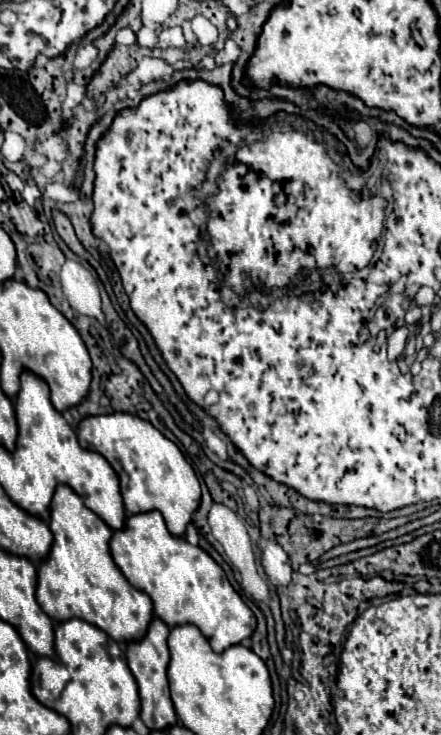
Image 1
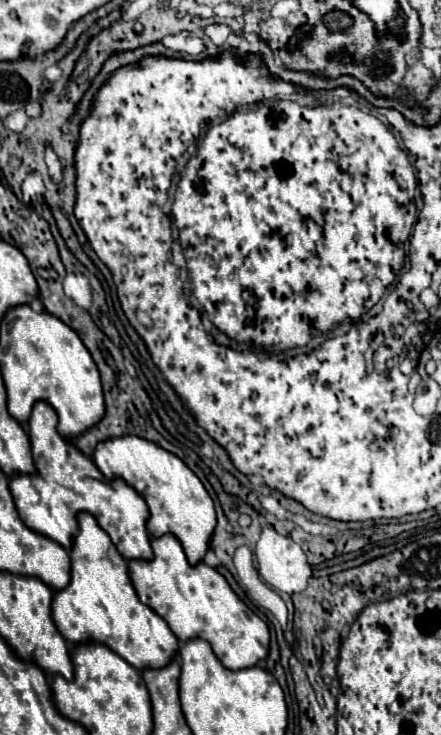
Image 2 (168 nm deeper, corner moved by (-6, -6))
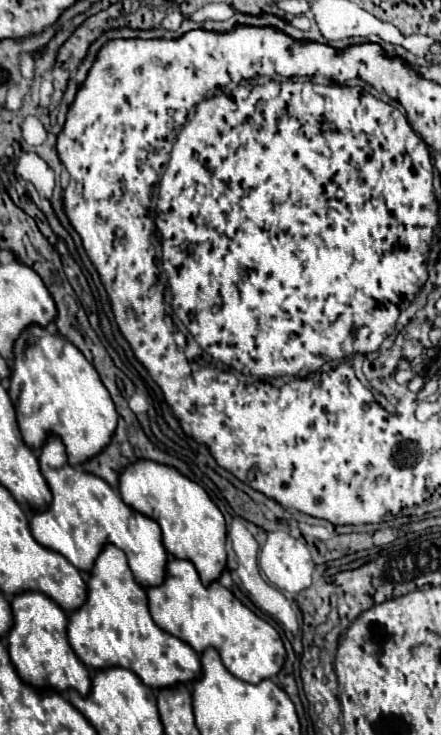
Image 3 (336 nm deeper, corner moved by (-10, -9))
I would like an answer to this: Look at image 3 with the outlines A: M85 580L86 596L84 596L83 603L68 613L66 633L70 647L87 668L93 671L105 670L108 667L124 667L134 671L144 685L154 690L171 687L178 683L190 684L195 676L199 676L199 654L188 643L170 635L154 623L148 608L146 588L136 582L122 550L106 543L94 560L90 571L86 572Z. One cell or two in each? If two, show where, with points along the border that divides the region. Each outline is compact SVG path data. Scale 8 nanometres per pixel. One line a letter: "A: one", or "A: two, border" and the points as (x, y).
A: one

